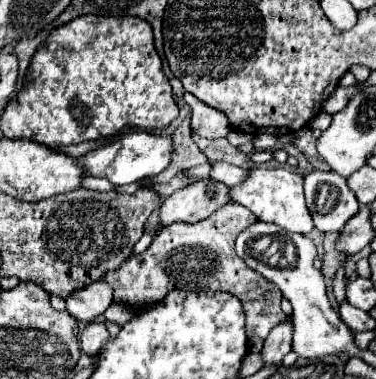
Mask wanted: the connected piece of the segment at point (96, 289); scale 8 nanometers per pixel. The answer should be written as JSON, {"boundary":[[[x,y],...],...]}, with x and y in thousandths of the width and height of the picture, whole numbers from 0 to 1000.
{"boundary":[[[277,741],[245,747],[239,757],[223,757],[202,773],[191,773],[181,794],[181,826],[213,847],[250,847],[250,836],[266,836],[282,810],[298,799],[303,768],[293,768],[293,752]]]}

